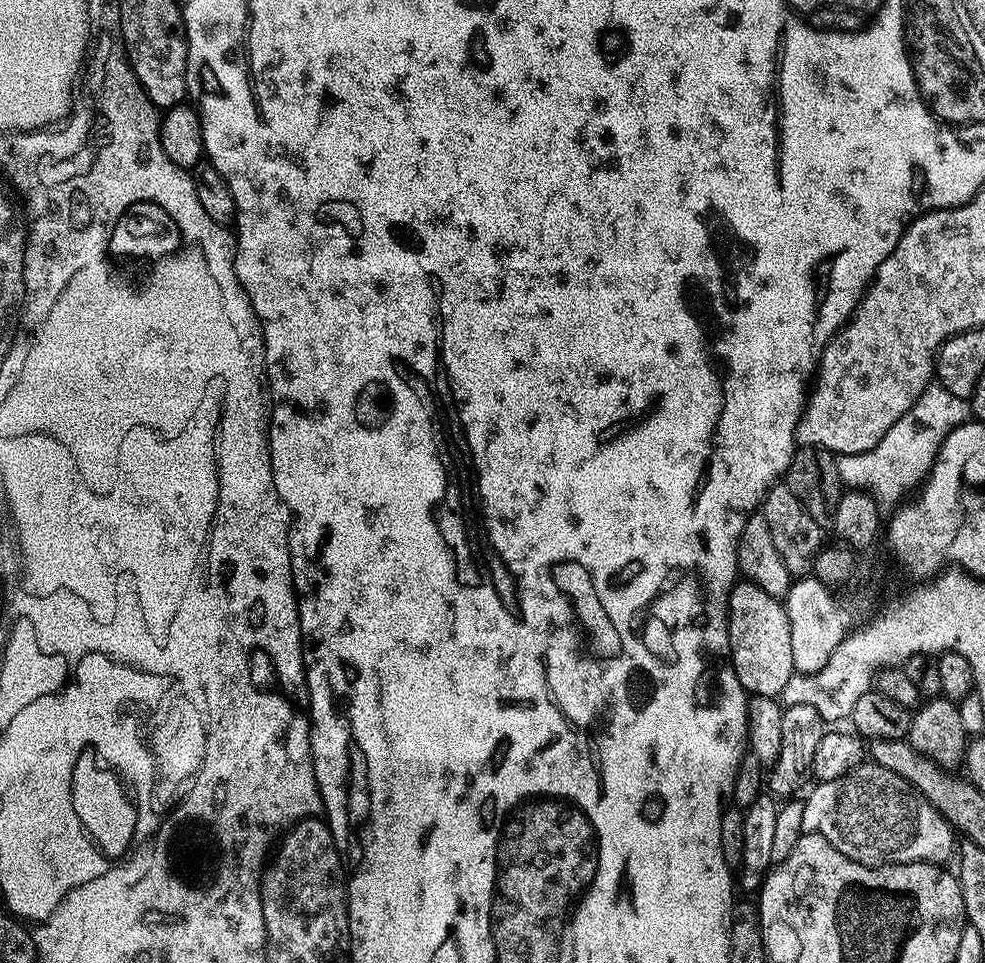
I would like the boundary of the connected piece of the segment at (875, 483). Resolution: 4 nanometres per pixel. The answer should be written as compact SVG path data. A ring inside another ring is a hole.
M939 382L929 384L918 402L914 402L912 409L902 414L902 418L898 418L890 430L886 430L886 438L882 438L874 450L837 459L841 485L858 492L867 492L881 506L899 505L911 488L919 489L927 480L942 442L959 424L965 423L969 416L969 401L950 394L950 390L946 390Z

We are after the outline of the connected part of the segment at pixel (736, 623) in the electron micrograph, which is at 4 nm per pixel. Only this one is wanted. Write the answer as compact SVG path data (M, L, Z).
M737 582L728 595L728 633L732 668L745 692L753 696L779 697L786 682L790 682L796 672L787 607L766 594L766 590L747 582Z

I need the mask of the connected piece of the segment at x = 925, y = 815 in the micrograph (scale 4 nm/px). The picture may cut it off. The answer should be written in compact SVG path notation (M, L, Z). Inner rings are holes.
M873 762L859 764L834 782L819 782L803 801L802 826L804 832L817 832L842 854L863 864L939 864L953 859L954 829L944 816L906 778L893 770Z

